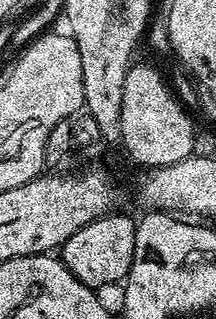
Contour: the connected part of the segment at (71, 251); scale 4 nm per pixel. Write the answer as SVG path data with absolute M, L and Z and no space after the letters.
M114 211L104 217L87 223L71 239L67 239L59 250L61 262L79 279L79 283L90 289L100 290L100 285L113 285L124 282L131 271L131 263L135 255L135 231L137 221L124 217L120 211Z

